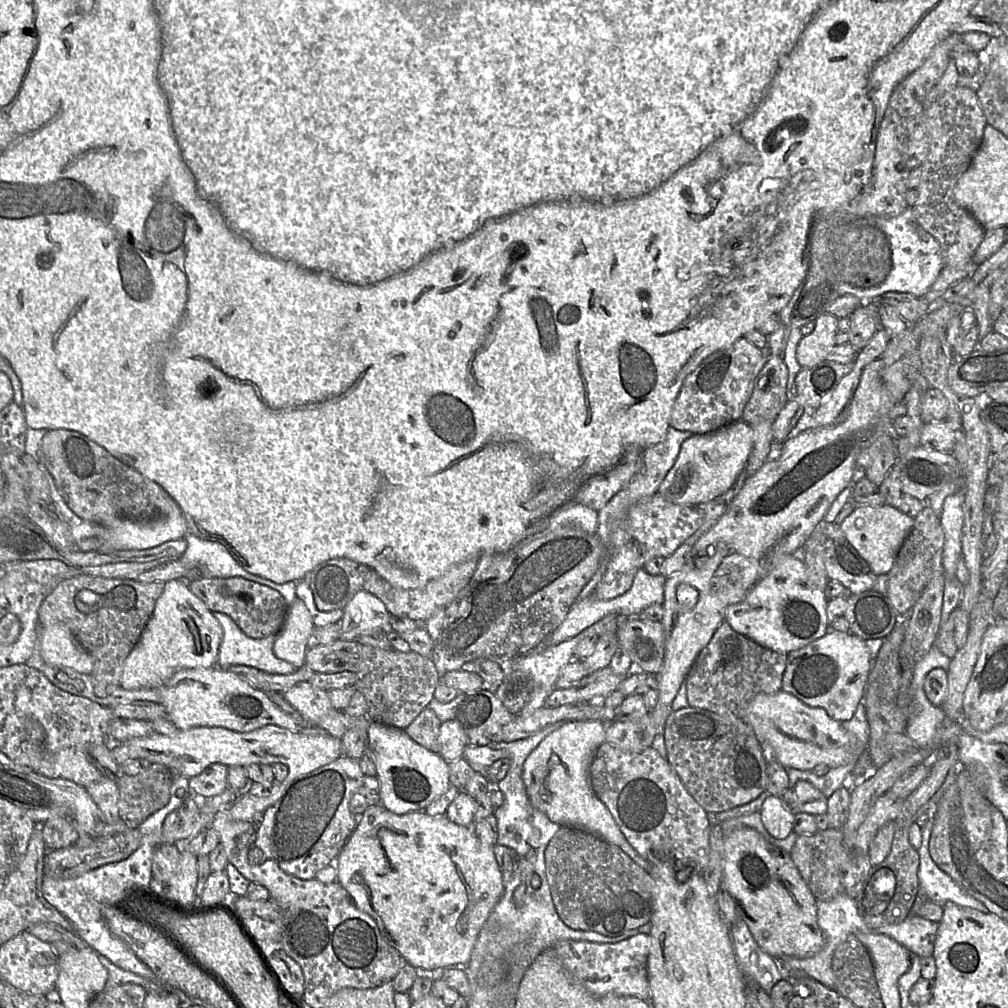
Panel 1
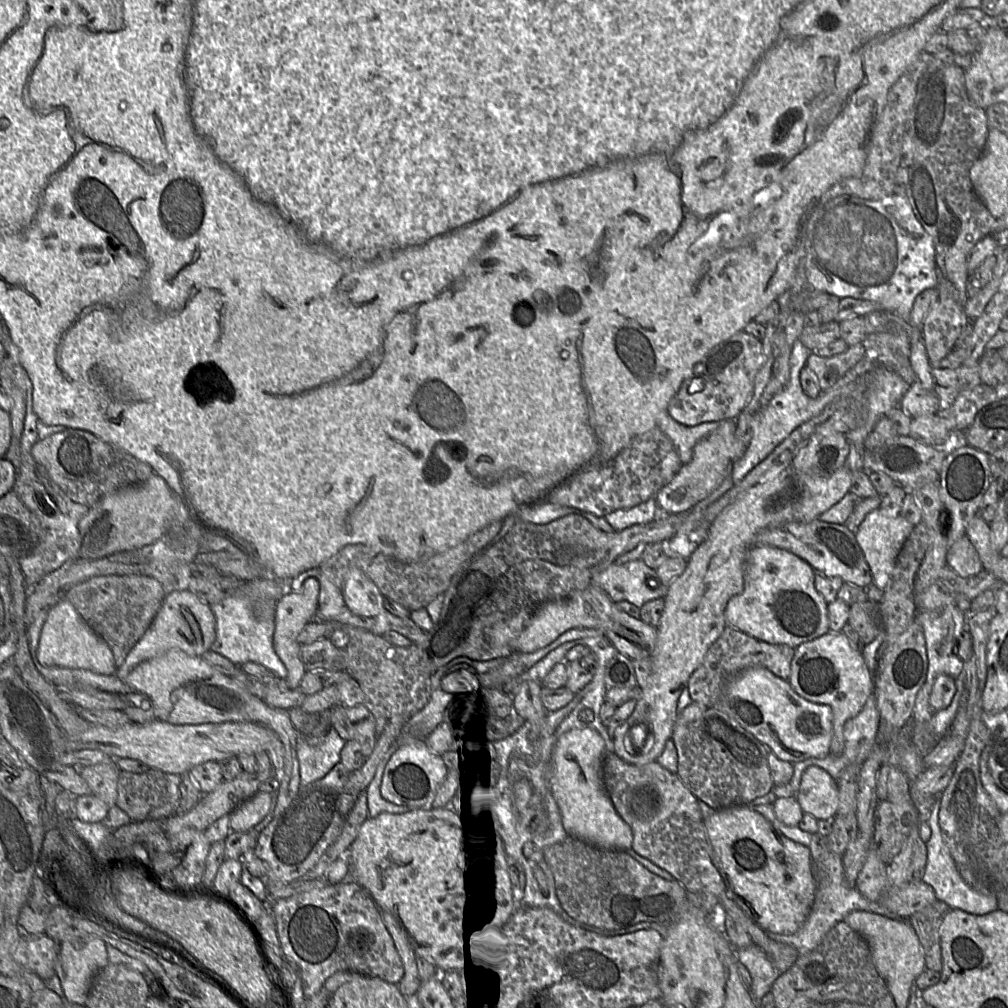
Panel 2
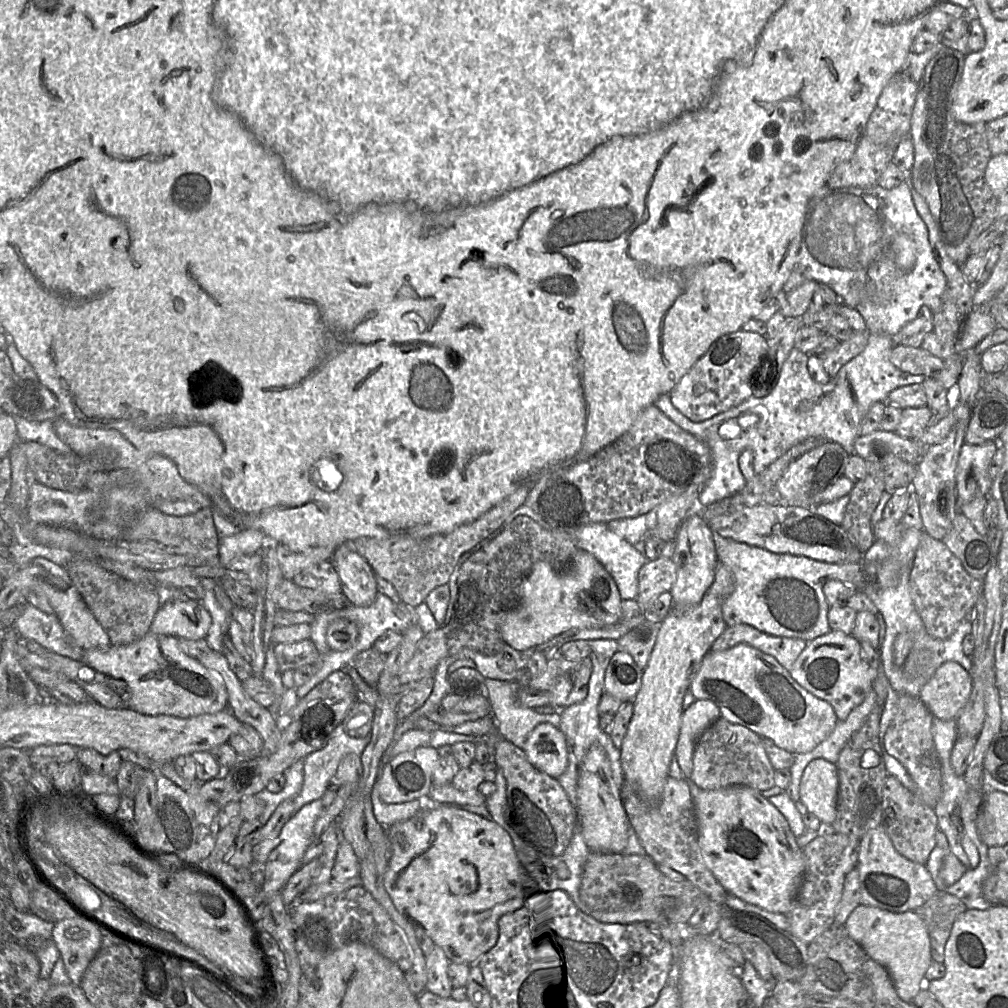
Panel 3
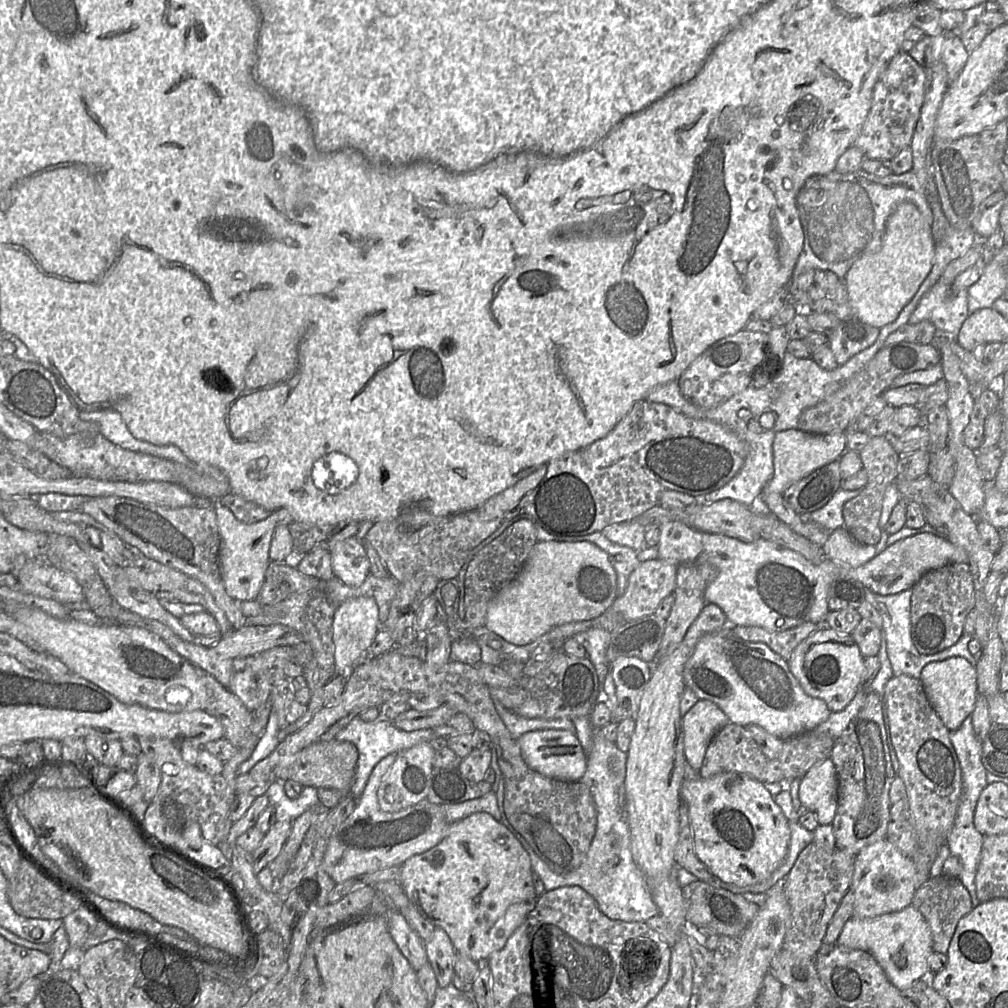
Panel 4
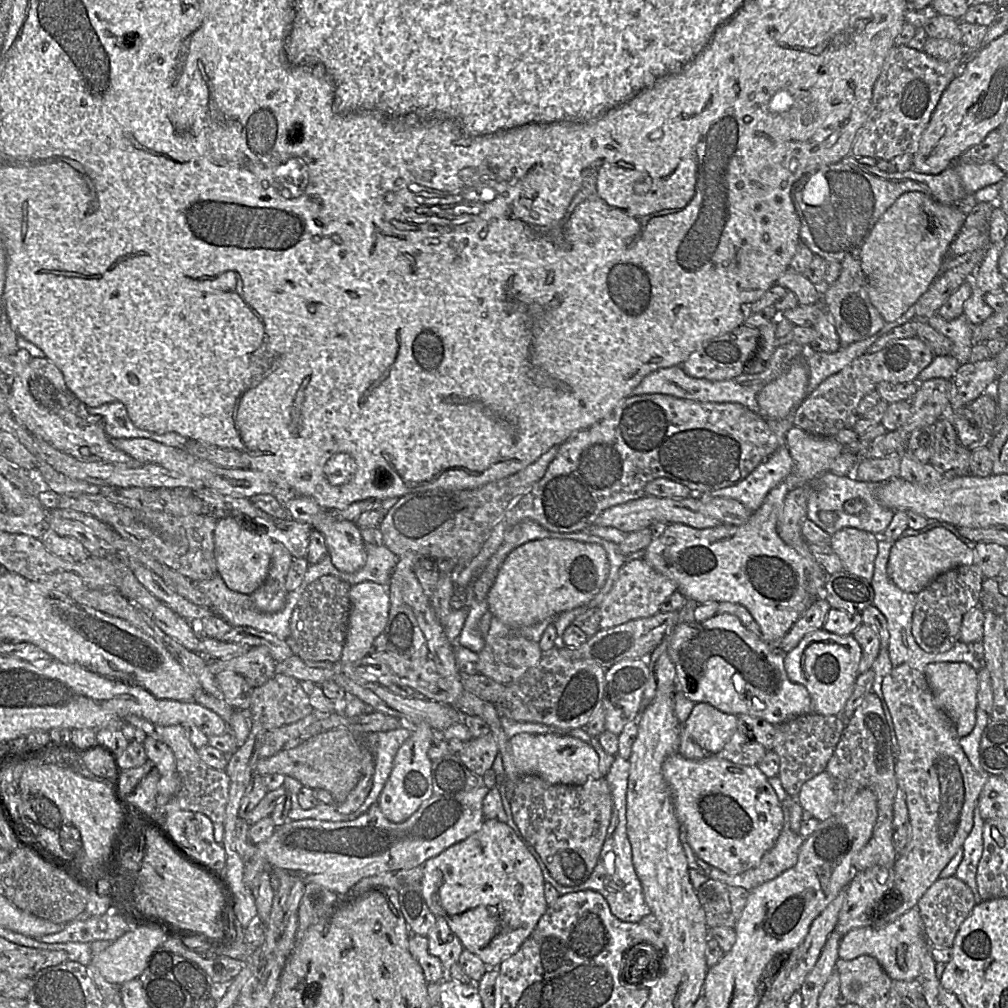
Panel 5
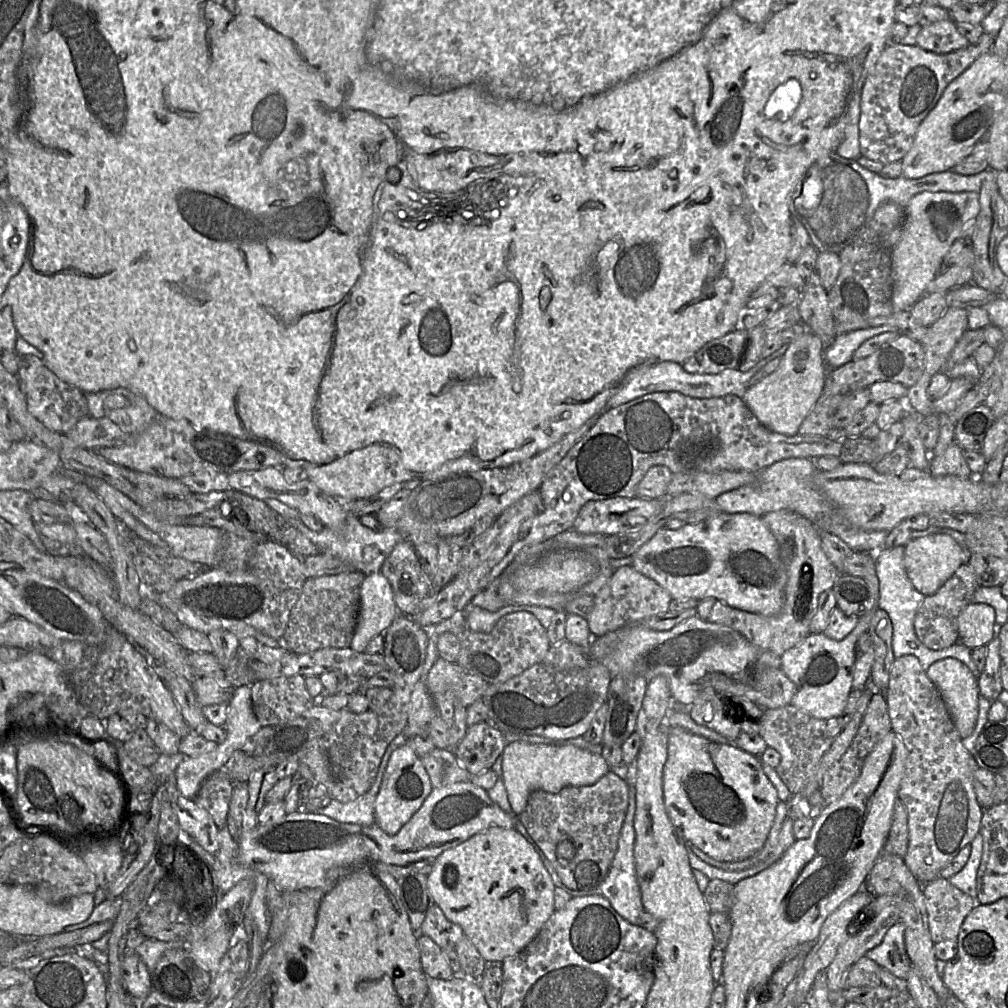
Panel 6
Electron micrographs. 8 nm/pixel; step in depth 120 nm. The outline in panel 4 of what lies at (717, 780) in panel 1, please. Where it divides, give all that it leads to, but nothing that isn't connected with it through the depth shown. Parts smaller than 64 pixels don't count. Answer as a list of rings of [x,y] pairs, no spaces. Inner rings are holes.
[[[733,723],[722,727],[709,743],[699,777],[709,778],[722,772],[735,772],[762,781],[768,758],[747,728]]]

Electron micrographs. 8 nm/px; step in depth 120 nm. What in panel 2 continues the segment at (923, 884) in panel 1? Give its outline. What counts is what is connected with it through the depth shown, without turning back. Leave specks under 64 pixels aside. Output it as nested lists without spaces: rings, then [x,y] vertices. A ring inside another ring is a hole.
[[[936,797],[930,816],[926,821],[932,830],[932,835],[926,843],[927,863],[922,880],[930,885],[938,900],[948,904],[952,909],[959,909],[974,915],[985,915],[998,909],[997,896],[981,894],[968,886],[961,878],[955,862],[944,843],[939,824],[940,800]]]

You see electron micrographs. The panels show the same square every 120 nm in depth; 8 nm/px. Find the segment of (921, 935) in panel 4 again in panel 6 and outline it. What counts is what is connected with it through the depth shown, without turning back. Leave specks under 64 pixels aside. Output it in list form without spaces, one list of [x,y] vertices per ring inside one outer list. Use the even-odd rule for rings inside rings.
[[[898,921],[885,934],[883,940],[865,957],[887,969],[893,975],[906,979],[912,968],[905,945],[905,925]]]

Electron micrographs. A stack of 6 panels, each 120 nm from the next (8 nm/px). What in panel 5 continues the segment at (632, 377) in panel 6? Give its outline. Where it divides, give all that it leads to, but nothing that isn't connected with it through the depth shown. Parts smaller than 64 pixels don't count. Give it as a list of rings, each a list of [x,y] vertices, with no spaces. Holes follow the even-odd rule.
[[[792,362],[785,364],[769,364],[768,367],[760,373],[743,373],[737,377],[723,381],[692,378],[682,370],[681,366],[661,368],[645,376],[632,390],[629,396],[658,393],[696,402],[738,403],[747,407],[752,412],[761,415],[756,399],[757,394],[768,383],[772,382],[786,371],[791,363]]]

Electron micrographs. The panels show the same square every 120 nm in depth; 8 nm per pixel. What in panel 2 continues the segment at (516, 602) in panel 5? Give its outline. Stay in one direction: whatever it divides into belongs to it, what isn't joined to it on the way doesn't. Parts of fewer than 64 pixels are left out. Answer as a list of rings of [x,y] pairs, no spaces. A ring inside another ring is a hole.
[[[590,584],[563,599],[541,605],[529,625],[519,635],[516,651],[535,652],[556,640],[565,631],[576,627],[602,631],[617,651],[631,660],[651,658],[657,640],[655,627],[628,615],[617,607],[617,603],[603,589]]]

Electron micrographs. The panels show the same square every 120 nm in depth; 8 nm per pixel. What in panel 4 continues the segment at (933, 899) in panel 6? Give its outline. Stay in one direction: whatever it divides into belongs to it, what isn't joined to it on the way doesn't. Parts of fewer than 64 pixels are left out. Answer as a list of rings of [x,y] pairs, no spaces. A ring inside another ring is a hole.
[[[945,875],[930,877],[922,884],[913,897],[912,905],[920,911],[930,925],[933,951],[943,954],[948,952],[960,919],[974,908],[970,893],[961,880]]]

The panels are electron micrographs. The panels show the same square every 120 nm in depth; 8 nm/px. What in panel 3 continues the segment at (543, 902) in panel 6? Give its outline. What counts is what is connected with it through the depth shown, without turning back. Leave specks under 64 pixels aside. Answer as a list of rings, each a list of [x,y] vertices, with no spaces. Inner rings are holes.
[[[432,806],[426,811],[423,810],[415,818],[399,821],[386,827],[386,832],[390,842],[390,857],[383,875],[383,884],[398,912],[408,918],[412,924],[423,927],[435,945],[443,949],[451,963],[478,964],[477,961],[497,943],[500,918],[506,914],[517,912],[528,900],[528,895],[521,884],[522,866],[513,841],[492,820],[452,806]]]

